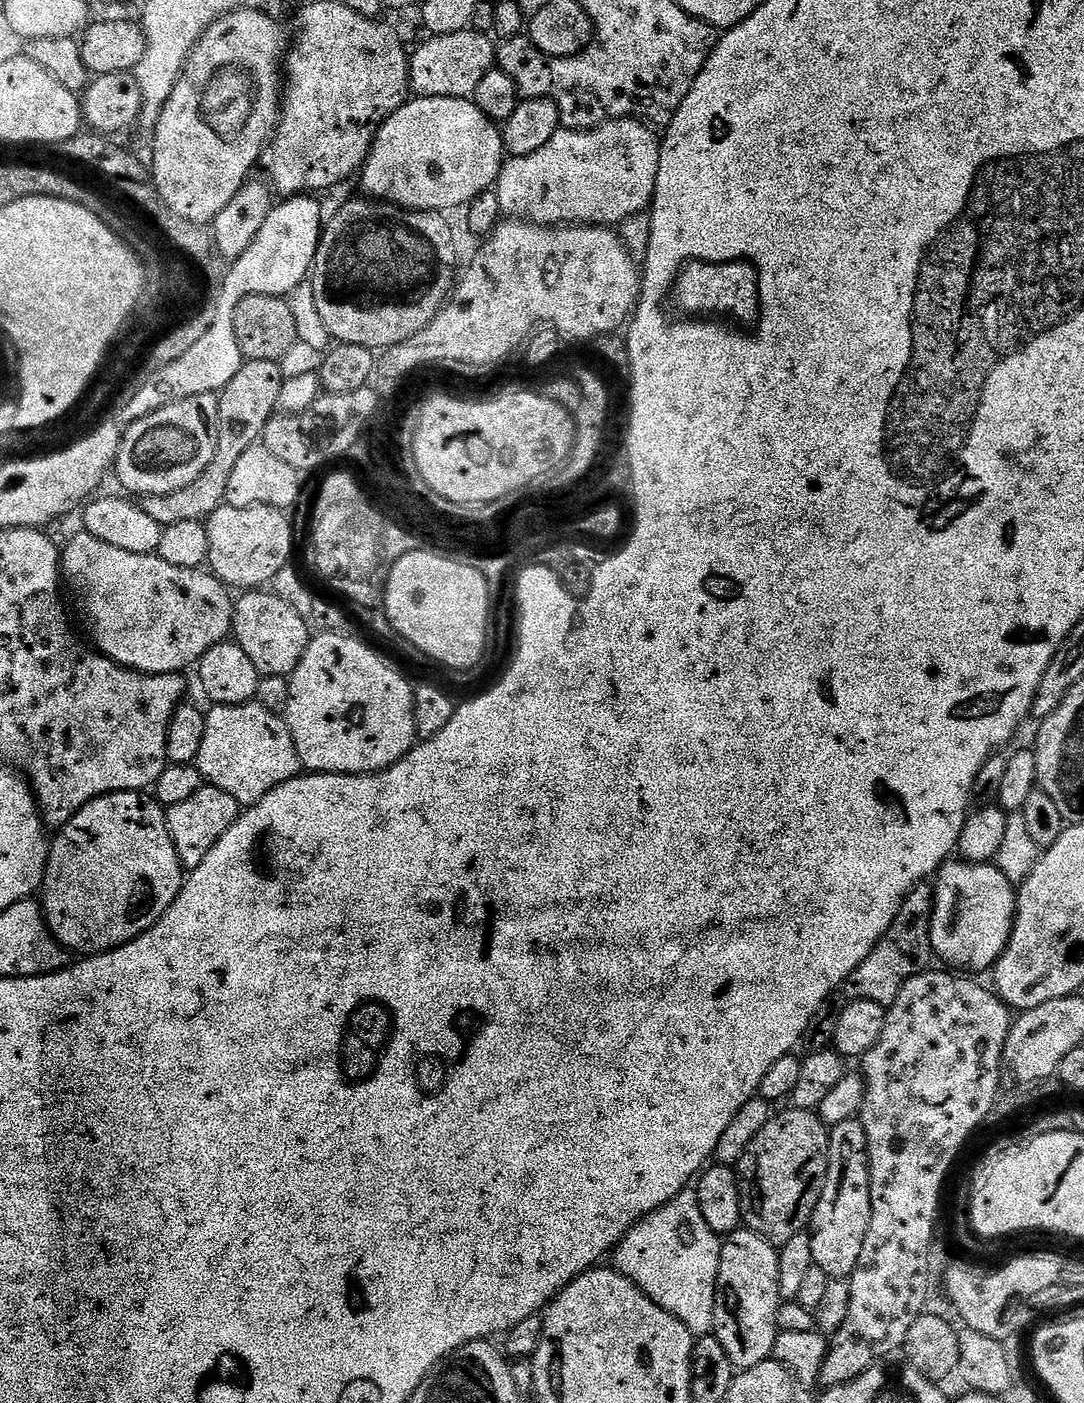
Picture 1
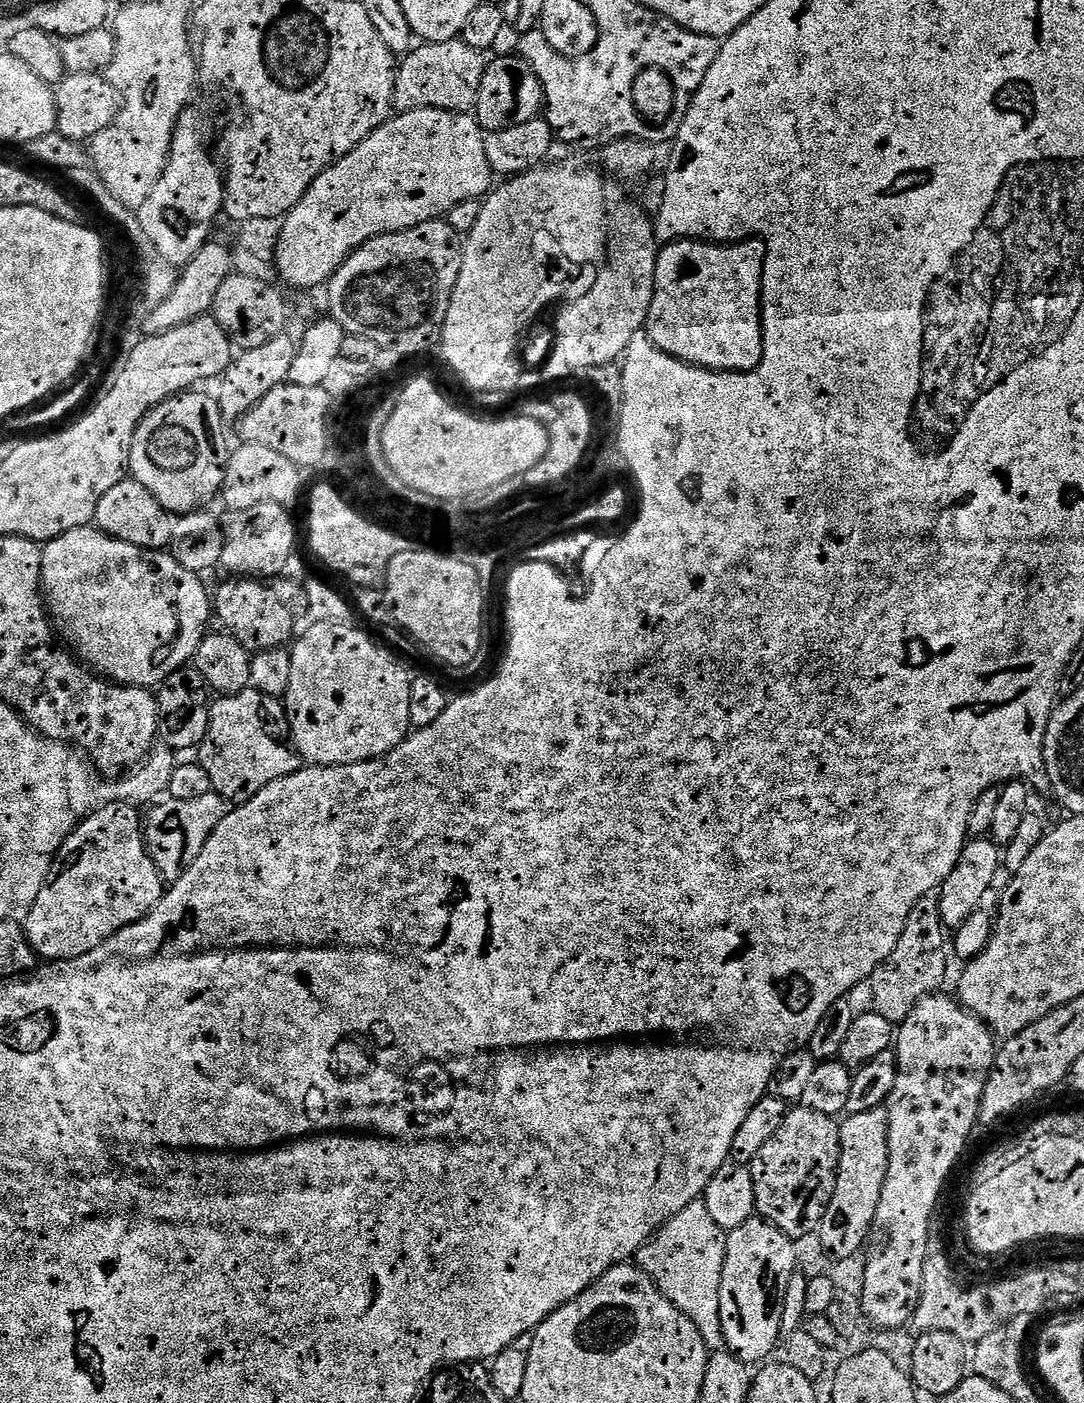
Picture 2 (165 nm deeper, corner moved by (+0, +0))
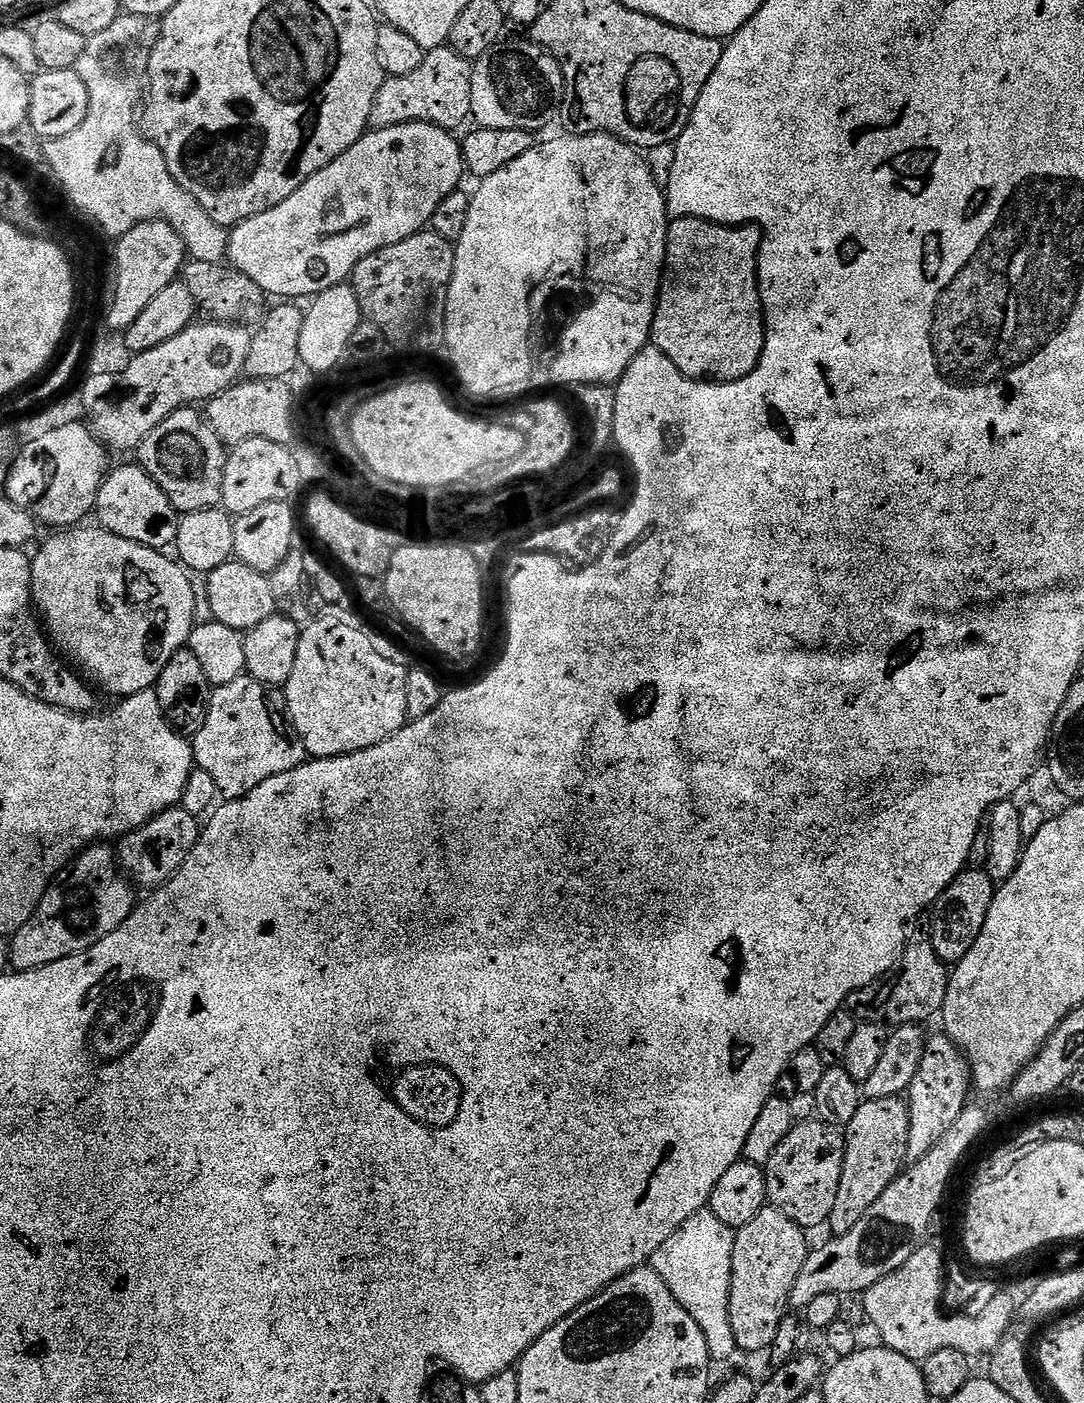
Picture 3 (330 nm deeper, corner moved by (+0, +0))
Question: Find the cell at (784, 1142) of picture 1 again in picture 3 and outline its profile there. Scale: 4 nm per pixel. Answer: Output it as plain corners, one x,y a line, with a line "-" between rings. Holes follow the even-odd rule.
811,1118
803,1124
797,1122
792,1125
790,1134
782,1138
782,1146
774,1150
764,1168
768,1204
786,1214
805,1230
811,1230
821,1224
827,1225
830,1214
834,1210
834,1198
838,1198
838,1186
842,1182
842,1166
844,1165
844,1132
835,1128
833,1124
825,1124
819,1118

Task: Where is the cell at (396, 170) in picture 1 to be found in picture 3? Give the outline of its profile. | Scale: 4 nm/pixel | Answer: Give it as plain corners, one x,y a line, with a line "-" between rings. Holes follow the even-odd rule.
399,124
389,128
365,131
360,140
354,142
354,146
350,146
350,150
346,150
338,158
334,158
334,162
330,162
322,170
318,170
316,176
306,178
302,187
294,190
291,200
282,202
254,218
244,220
231,229
228,238
227,263
238,269
242,274
246,274
246,278
253,280
269,297
294,298
290,296
308,296
307,298
315,298
320,292
330,290
331,287
336,285
343,285
351,277
352,271
358,266
358,262
362,262
362,258
366,258
386,246
394,246
398,242
410,238
416,232
425,231
431,225
432,216
438,210
439,204
461,187
460,179
465,179
466,176
464,153
461,141
459,139
455,140
452,136
455,135
449,129
439,128
433,124

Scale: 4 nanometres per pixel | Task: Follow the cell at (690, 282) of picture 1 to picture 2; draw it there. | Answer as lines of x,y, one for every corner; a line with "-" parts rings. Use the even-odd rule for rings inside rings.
759,238
738,240
730,244
717,244
707,240
674,240
657,251
656,269
654,270
653,301
650,302
646,334
652,339
652,345
675,360
708,368
718,372
750,372
760,365
764,357
764,320
760,317
760,291
764,277
764,242

